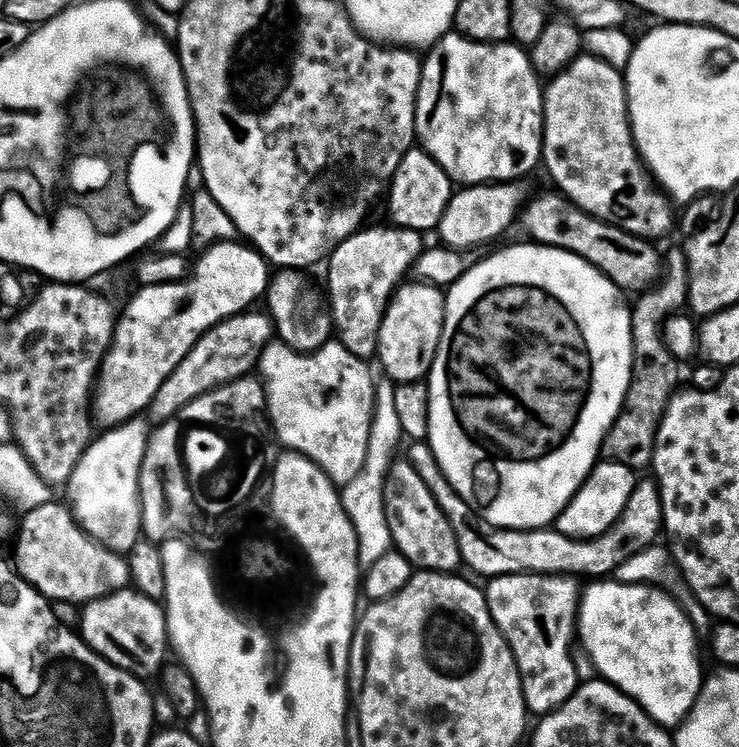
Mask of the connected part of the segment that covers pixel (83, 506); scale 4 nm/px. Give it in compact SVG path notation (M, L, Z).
M129 420L118 428L105 431L105 436L97 435L66 485L68 496L72 499L70 507L77 524L84 529L85 534L97 540L99 544L121 554L128 553L142 538L144 511L140 505L140 468L144 464L150 437L149 421L145 420Z

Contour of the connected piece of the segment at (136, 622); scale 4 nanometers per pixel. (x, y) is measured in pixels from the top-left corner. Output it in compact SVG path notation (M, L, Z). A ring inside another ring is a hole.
M125 590L83 605L82 612L84 621L79 628L82 639L103 660L109 660L116 668L145 682L151 681L151 676L161 675L168 652L170 656L170 641L168 617L157 601L146 598L138 591Z

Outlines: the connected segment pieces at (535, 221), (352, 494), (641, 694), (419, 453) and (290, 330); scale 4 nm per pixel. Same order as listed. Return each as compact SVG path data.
M540 196L537 200L529 199L522 208L524 228L535 243L545 248L560 248L564 252L574 254L590 266L594 266L610 282L614 282L625 293L643 293L653 287L662 276L662 256L652 249L653 245L643 236L635 236L617 228L615 224L607 224L588 212L583 212L573 204L567 196Z
M387 378L376 380L376 412L372 416L372 429L370 430L370 446L366 450L366 462L358 478L354 482L345 485L342 490L342 503L346 514L350 518L350 522L356 531L356 541L358 542L358 560L361 565L369 566L374 562L378 562L378 558L382 558L382 554L393 551L392 535L390 534L390 526L386 518L386 510L384 509L384 487L386 486L386 478L388 471L392 468L393 460L397 459L398 452L396 447L399 446L400 440L404 436L402 430L402 422L398 422L398 413L394 406L394 394L396 393L396 384Z
M592 582L582 592L578 611L578 640L584 643L592 664L599 675L609 684L615 684L620 691L640 703L641 708L665 729L672 730L684 723L692 714L692 708L702 696L702 688L688 686L688 674L658 672L658 648L664 648L662 656L668 656L666 634L658 632L658 606L668 606L673 597L667 591L659 592L659 587L619 582Z
M416 442L406 452L406 458L422 474L422 482L430 486L430 494L438 502L438 506L446 514L450 526L456 535L456 546L461 561L465 560L476 576L509 576L519 572L533 572L539 576L567 576L581 578L608 578L618 568L640 552L653 547L662 536L664 511L660 487L655 479L641 479L636 489L630 494L630 502L626 502L626 510L618 518L613 528L608 528L600 536L593 536L587 542L573 540L555 530L505 530L492 528L485 522L480 513L472 509L452 488L452 483L444 477L432 446L427 442Z
M300 270L277 271L266 293L267 311L272 317L275 335L301 354L316 352L334 336L332 314L321 289L319 292L304 276L307 275Z

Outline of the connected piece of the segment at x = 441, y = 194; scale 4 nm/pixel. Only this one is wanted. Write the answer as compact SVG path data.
M423 150L407 152L398 170L392 175L390 191L387 193L388 208L392 211L391 223L397 228L409 228L418 233L439 229L453 195L454 181L445 174L442 166L438 166L433 156Z

